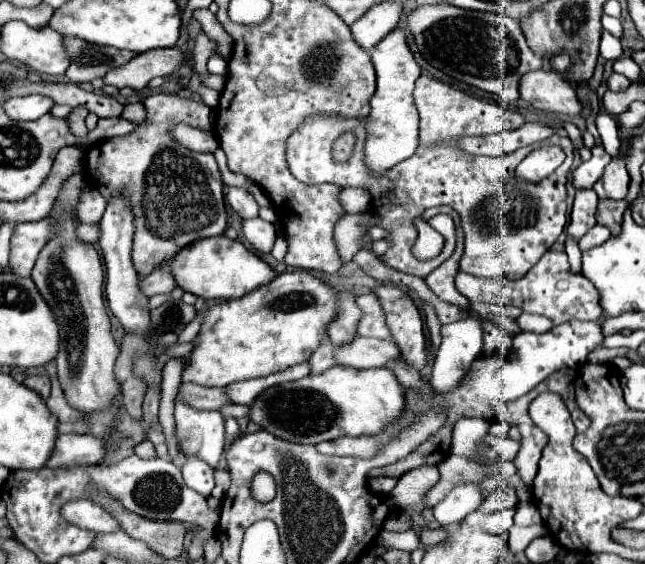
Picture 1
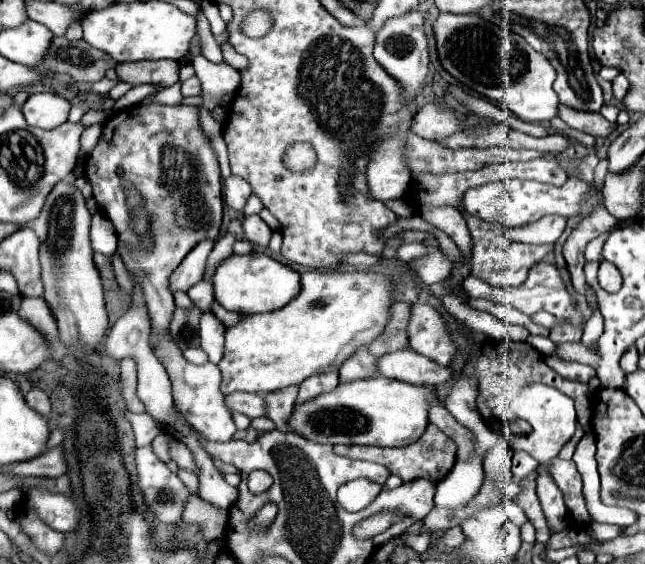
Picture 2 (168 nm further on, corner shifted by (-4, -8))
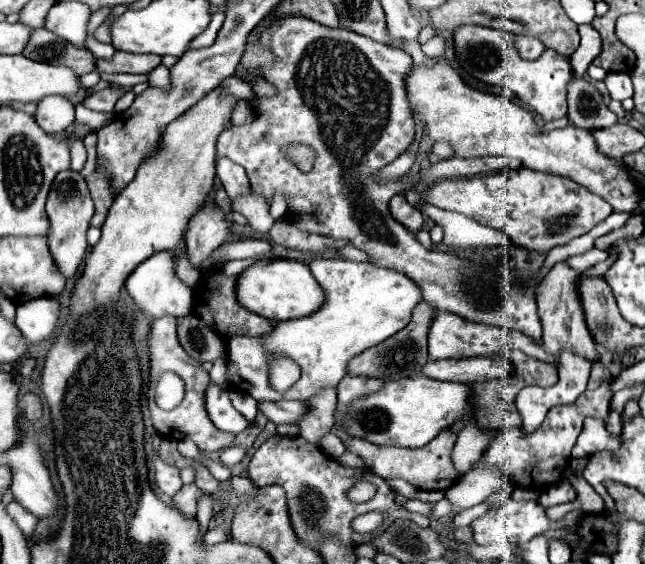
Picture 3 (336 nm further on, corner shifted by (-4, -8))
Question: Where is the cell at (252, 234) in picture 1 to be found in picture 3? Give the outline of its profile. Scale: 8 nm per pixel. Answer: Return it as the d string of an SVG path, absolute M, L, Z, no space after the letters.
M250 192L248 196L236 200L232 204L232 208L240 214L246 216L248 224L252 226L252 230L260 232L260 234L268 234L268 230L272 228L274 220L272 216L268 214L268 204L264 204L264 200L260 200L254 192Z

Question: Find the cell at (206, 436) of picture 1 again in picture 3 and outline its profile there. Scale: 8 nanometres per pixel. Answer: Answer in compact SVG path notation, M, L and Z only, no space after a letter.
M210 382L208 388L206 388L206 394L204 394L204 400L206 400L208 418L222 432L238 434L238 432L242 432L248 426L246 418L240 412L236 412L234 406L230 404L226 388L220 388L218 384Z

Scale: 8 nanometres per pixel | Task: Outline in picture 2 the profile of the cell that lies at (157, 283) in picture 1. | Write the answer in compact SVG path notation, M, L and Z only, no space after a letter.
M204 240L204 242L198 242L188 252L188 256L180 262L180 266L170 276L170 290L172 292L178 292L178 290L186 292L188 288L192 288L196 282L202 280L204 268L206 268L206 258L208 258L212 246L214 246L212 240Z

